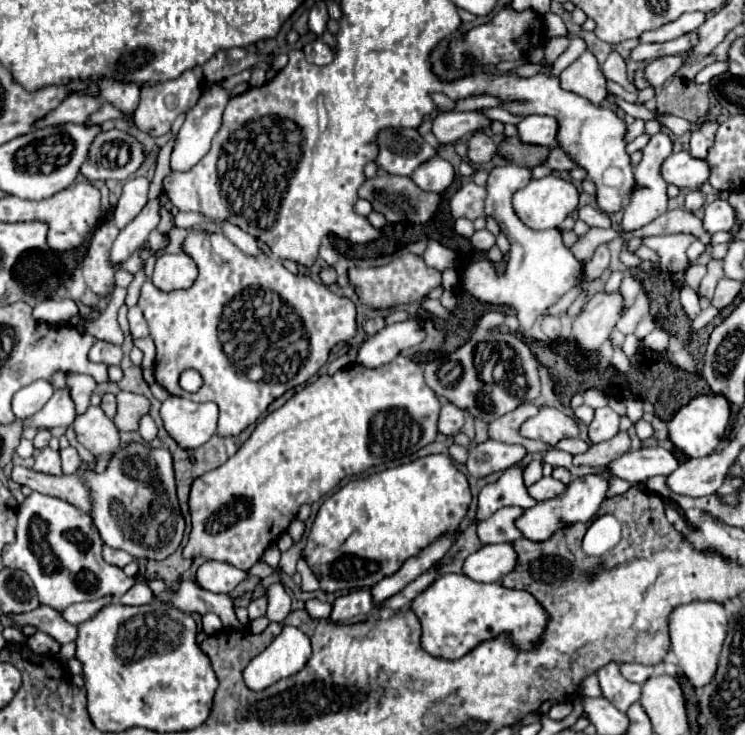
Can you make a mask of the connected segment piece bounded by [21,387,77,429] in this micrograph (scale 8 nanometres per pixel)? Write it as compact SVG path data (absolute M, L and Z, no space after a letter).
M65 387L65 389L57 389L53 397L43 405L43 409L33 413L31 417L25 417L21 423L23 427L35 427L35 429L53 429L59 425L69 427L75 415L77 415L75 405L69 397L69 389Z

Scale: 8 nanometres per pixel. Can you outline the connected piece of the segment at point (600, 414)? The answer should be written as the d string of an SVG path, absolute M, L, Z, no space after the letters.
M611 407L595 409L595 419L589 425L591 443L609 441L619 433L619 415Z

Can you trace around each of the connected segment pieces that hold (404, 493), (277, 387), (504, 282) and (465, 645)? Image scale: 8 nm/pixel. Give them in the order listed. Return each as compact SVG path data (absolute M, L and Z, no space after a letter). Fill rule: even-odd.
M427 455L407 465L391 467L381 473L373 473L365 479L353 479L327 497L311 525L303 557L319 579L323 593L335 593L345 589L371 589L381 579L397 573L401 565L425 549L431 541L439 539L447 531L459 529L471 503L471 491L467 477L453 465L449 455Z
M189 231L187 237L183 239L181 243L181 249L183 253L187 253L195 263L197 263L197 269L199 269L199 275L195 279L195 283L189 287L189 289L179 289L179 291L161 291L157 289L151 281L145 281L145 285L141 287L141 297L139 297L139 307L145 315L145 321L149 325L149 331L151 331L151 337L155 341L155 349L157 349L157 355L155 355L155 381L167 389L171 395L177 395L177 397L185 397L185 399L191 399L195 403L207 403L207 401L213 401L219 405L219 423L217 423L217 435L219 437L235 437L239 433L243 433L251 423L255 423L259 419L259 415L263 415L267 411L267 407L279 399L285 391L309 381L325 363L327 363L327 357L331 353L331 349L337 345L337 343L345 343L349 341L351 337L355 337L357 333L357 311L355 311L355 303L349 299L349 297L343 297L343 295L337 295L333 293L327 285L323 283L317 283L313 281L309 275L293 275L289 273L279 259L267 255L267 253L259 253L257 257L253 255L245 255L237 245L233 245L223 233L207 233L207 231ZM241 297L243 299L243 309L239 307L239 303L235 303L235 299ZM185 369L195 369L201 377L203 377L203 387L197 391L197 393L187 393L181 389L179 385L179 375L185 371Z
M501 165L493 167L487 179L487 201L485 213L493 217L501 231L507 235L511 243L507 267L503 275L497 275L491 261L479 259L467 265L461 273L461 285L469 291L477 301L491 303L491 305L509 305L517 311L517 321L523 331L529 331L533 323L555 305L571 287L581 283L583 279L583 265L575 261L573 253L565 247L561 239L561 231L535 231L529 229L521 219L513 213L511 197L517 189L525 187L531 181L531 169L519 165Z
M445 573L411 601L413 613L423 623L423 649L445 659L459 659L481 641L509 633L519 649L531 649L547 625L545 609L527 591L505 589L499 583L477 583L467 575Z

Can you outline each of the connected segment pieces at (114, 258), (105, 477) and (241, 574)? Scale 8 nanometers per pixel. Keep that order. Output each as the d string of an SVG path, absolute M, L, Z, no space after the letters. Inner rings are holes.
M151 201L125 229L121 229L109 251L109 263L121 269L127 257L131 257L131 253L137 251L147 241L151 229L155 229L157 223L159 223L159 205L157 201Z
M131 441L113 453L105 471L95 473L93 467L87 467L81 481L89 489L91 517L107 547L127 551L135 559L155 561L179 549L185 533L185 519L177 501L173 457L169 449ZM147 519L155 519L155 523L147 523Z
M207 561L195 573L197 585L211 593L231 593L245 577L245 571L221 561Z

